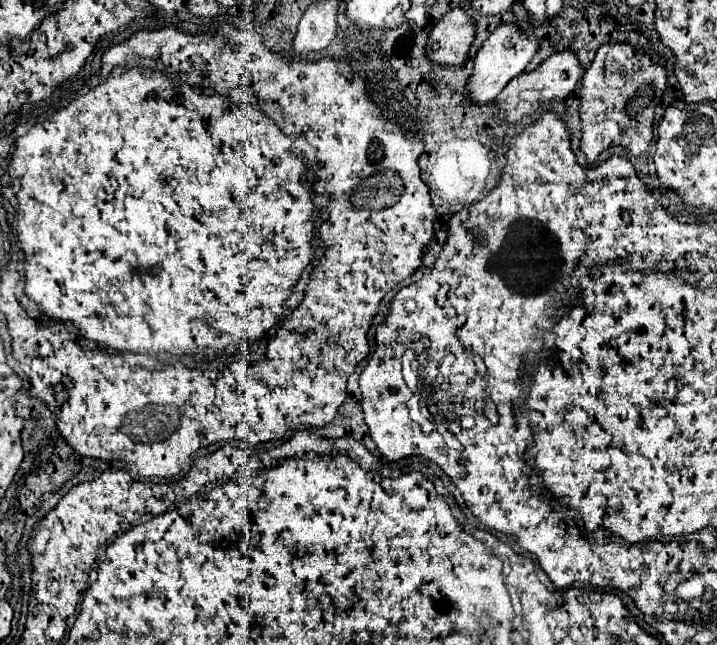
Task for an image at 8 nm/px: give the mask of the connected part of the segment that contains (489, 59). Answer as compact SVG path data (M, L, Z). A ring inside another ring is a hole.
M514 23L498 25L474 57L474 75L468 79L468 85L466 85L472 101L478 105L494 101L496 95L504 89L504 85L508 85L512 77L520 75L526 69L526 65L532 61L536 51L538 51L538 39L534 35L524 33Z

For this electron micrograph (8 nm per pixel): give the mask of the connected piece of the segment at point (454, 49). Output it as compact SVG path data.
M456 7L432 27L426 53L440 65L460 65L466 59L474 37L476 25L472 17L462 7Z

